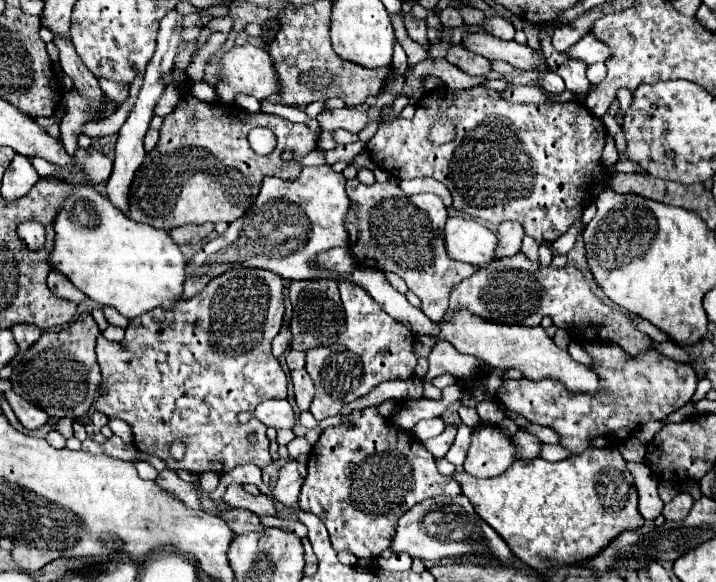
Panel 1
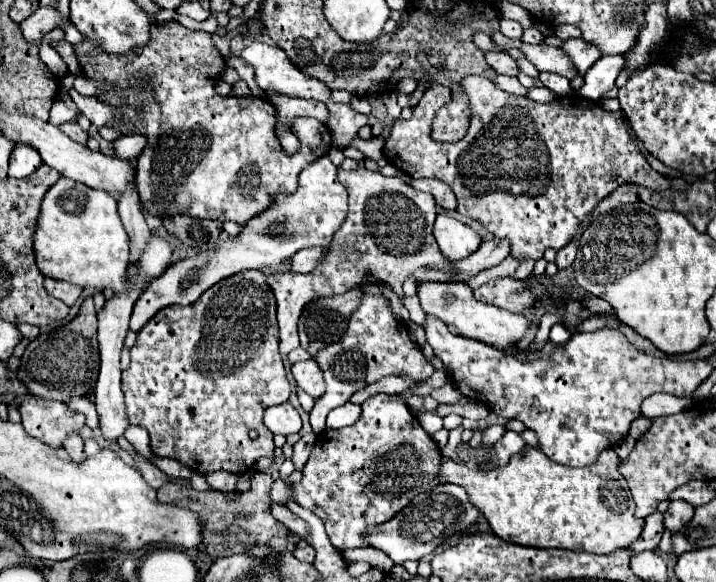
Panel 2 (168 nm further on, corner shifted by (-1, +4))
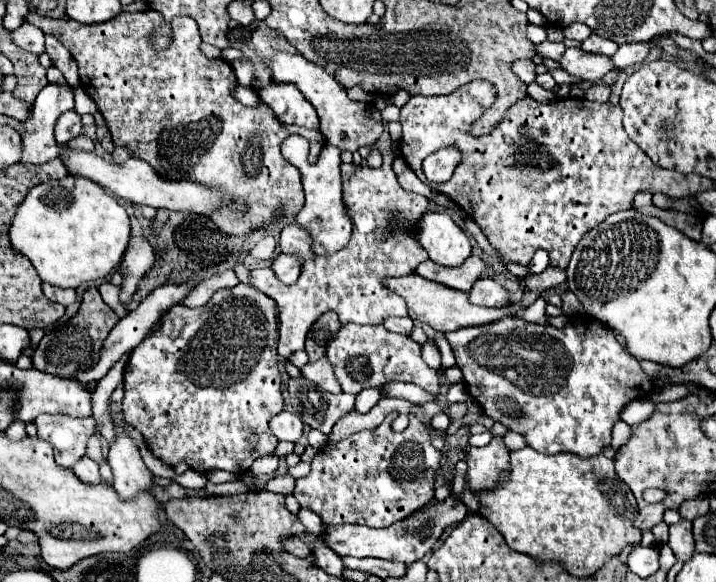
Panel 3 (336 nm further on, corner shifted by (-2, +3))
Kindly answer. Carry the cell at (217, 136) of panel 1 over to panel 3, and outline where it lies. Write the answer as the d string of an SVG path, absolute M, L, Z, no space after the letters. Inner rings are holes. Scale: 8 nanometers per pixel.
M148 9L148 11L144 11L144 13L122 13L122 15L118 15L118 19L106 21L106 23L102 23L102 25L82 25L82 23L78 23L78 21L72 21L72 19L68 19L68 21L48 19L48 17L42 17L42 15L34 13L34 11L32 11L30 17L26 17L26 19L28 19L30 23L38 25L44 33L58 33L58 37L62 37L62 45L72 53L72 57L74 57L76 63L78 63L78 73L80 73L82 89L84 89L84 91L94 99L94 103L98 105L98 111L102 113L102 117L104 117L104 121L106 121L106 127L108 127L108 131L112 133L114 145L128 145L134 157L144 159L146 163L150 163L150 165L156 169L156 173L158 173L160 177L164 177L164 179L188 179L188 181L196 181L196 183L206 185L206 187L210 187L210 189L220 189L220 191L224 191L224 193L230 195L230 197L240 197L240 199L246 201L246 211L244 211L244 213L232 213L232 211L226 209L226 207L220 207L220 209L216 209L214 213L210 213L210 219L218 225L218 229L222 229L222 231L228 233L228 235L250 235L252 231L264 229L264 227L268 227L270 223L274 223L274 221L278 221L278 219L282 219L282 217L294 217L294 215L302 209L302 205L304 205L304 191L302 191L302 183L300 183L300 171L298 171L292 163L288 163L288 161L282 157L280 145L282 145L282 141L284 141L286 137L290 137L290 135L306 137L306 139L310 141L308 163L314 163L314 161L318 159L320 151L324 149L324 143L326 143L324 135L322 135L318 129L314 131L314 129L306 129L306 127L298 127L298 125L288 125L288 127L282 125L280 121L276 121L272 109L270 109L268 105L264 105L264 103L260 103L260 105L256 105L256 107L244 107L242 103L238 103L238 101L230 95L230 89L236 85L234 69L232 69L230 63L224 61L224 59L206 59L206 57L202 55L202 51L200 51L200 43L202 43L200 31L198 31L198 25L196 25L196 21L194 21L192 17L174 17L174 21L172 21L172 39L170 39L170 45L168 45L166 49L160 49L160 51L152 47L150 37L152 37L152 33L164 23L164 17L162 17L158 11L152 11L152 9ZM186 155L190 157L190 161L192 161L192 155L194 155L194 157L198 155L198 157L194 159L192 165L190 165L190 163L186 165L186 163L184 163L184 157L186 157Z

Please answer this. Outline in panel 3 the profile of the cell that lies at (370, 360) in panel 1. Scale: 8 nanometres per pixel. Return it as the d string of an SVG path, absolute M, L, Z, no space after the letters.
M342 325L334 341L328 345L326 357L346 393L358 395L366 387L382 387L392 381L414 383L424 387L428 393L438 393L440 389L440 375L422 361L420 345L408 335L388 331L384 325Z

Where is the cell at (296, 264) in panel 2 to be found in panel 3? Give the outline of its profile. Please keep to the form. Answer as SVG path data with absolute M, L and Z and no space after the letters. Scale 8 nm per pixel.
M280 253L274 263L272 263L272 271L278 275L278 279L286 285L292 285L300 271L302 271L302 259L298 255L286 255L286 253Z

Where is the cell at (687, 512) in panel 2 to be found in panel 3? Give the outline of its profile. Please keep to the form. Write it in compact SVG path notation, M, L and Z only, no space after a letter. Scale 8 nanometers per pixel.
M684 517L670 525L670 549L674 551L676 559L688 561L694 553L694 539L692 539L692 521L686 521Z

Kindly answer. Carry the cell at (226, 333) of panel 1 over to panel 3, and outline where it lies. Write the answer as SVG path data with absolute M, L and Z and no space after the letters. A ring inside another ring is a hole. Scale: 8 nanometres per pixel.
M238 283L232 289L218 289L206 305L196 307L196 309L190 309L186 305L176 305L176 307L168 309L166 315L160 321L160 327L154 333L150 333L130 353L128 369L124 371L124 399L122 399L122 409L126 413L126 421L130 421L130 425L144 435L150 451L170 467L174 467L176 463L186 463L190 469L196 469L202 475L210 473L212 469L222 469L222 471L228 471L228 473L234 473L234 475L244 475L250 469L250 465L254 463L256 457L274 453L274 449L278 445L278 439L268 429L268 421L284 409L284 399L282 399L282 391L280 391L282 379L280 379L280 371L278 371L276 343L278 343L278 309L276 309L276 305L270 297L266 297L262 291L258 291L258 289L254 289L252 285L246 285L246 283ZM250 433L260 435L260 441L254 449L246 441Z

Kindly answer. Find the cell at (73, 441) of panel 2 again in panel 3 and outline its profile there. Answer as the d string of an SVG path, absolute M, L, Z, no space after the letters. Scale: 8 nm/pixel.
M82 457L74 467L72 471L82 479L82 481L100 481L100 473L98 473L98 463L92 461L90 457Z

